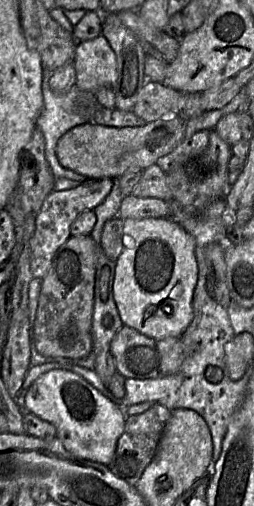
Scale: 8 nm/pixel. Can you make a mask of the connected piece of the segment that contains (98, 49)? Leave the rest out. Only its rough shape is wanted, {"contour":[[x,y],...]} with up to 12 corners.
{"contour":[[103,35],[77,43],[75,87],[113,89],[116,56]]}

